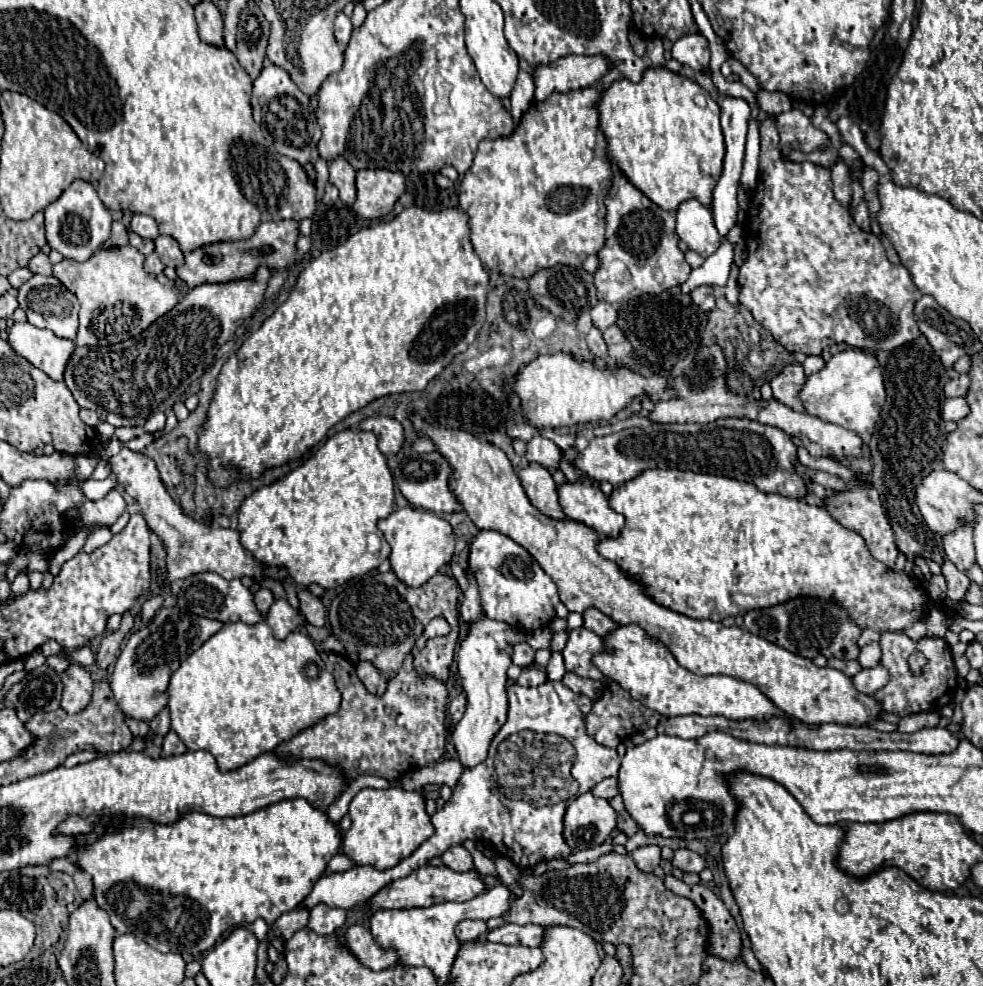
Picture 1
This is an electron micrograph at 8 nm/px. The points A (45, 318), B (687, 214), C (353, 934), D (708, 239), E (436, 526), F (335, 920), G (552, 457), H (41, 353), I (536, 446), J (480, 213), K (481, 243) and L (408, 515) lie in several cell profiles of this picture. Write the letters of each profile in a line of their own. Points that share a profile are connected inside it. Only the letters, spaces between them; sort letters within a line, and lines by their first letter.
A
B D
C
E L
F
G I
H
J K

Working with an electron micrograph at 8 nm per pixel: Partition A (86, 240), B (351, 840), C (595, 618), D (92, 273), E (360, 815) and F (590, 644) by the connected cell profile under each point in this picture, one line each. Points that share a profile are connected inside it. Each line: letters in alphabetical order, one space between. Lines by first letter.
A
B E
C
D
F

